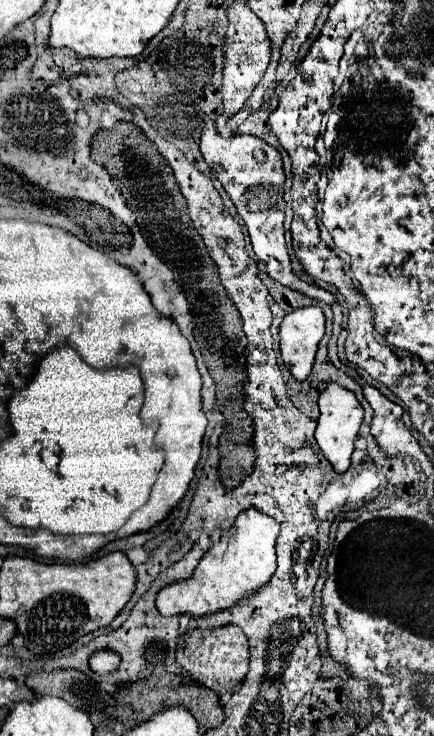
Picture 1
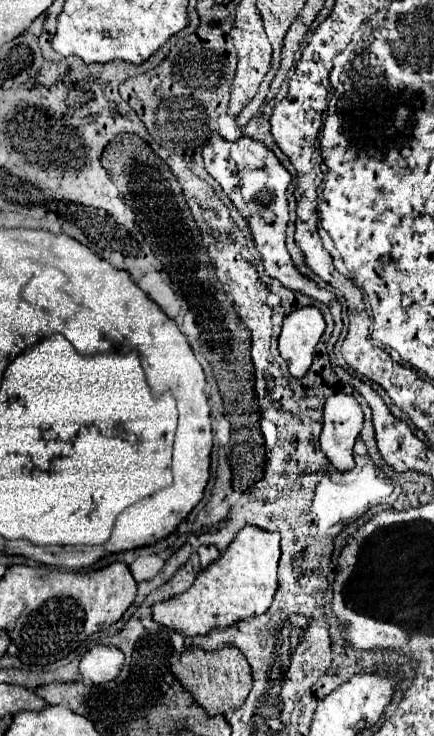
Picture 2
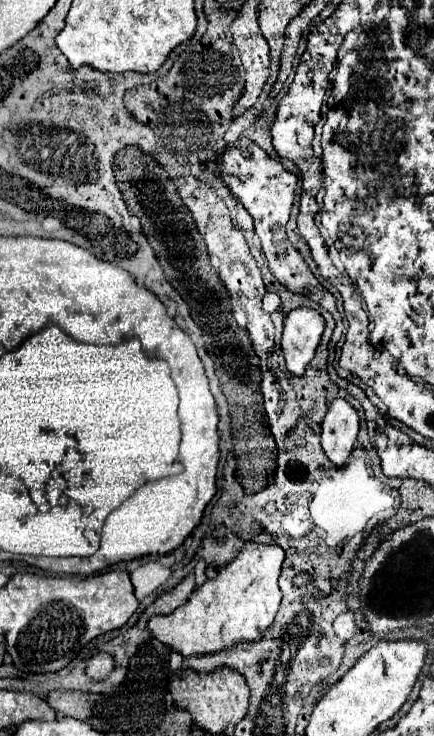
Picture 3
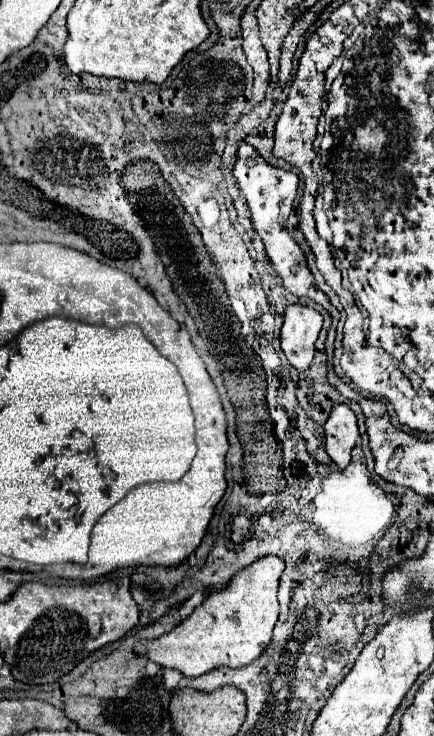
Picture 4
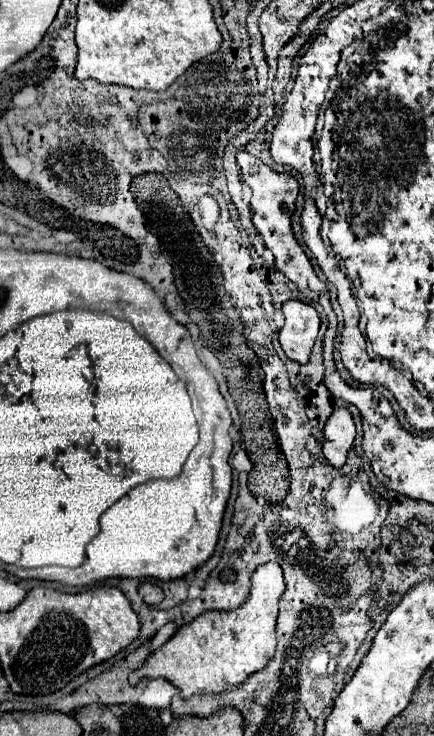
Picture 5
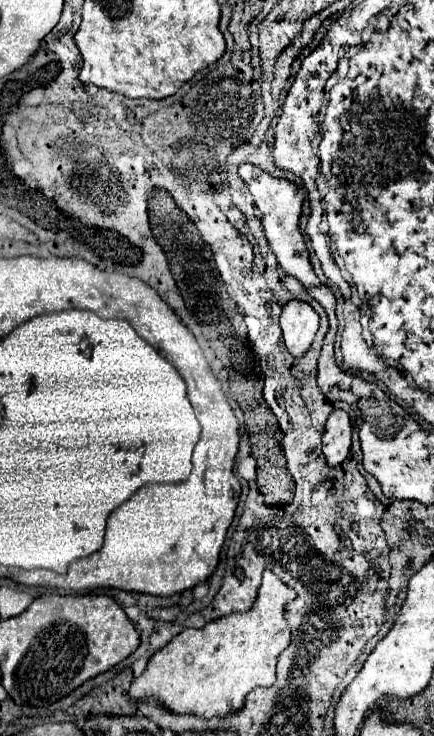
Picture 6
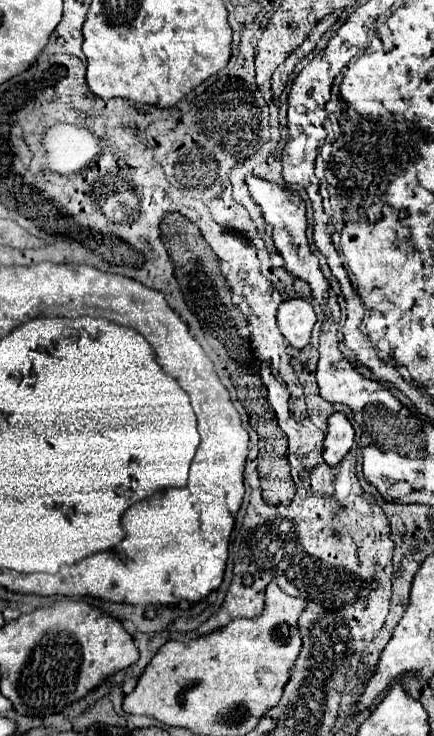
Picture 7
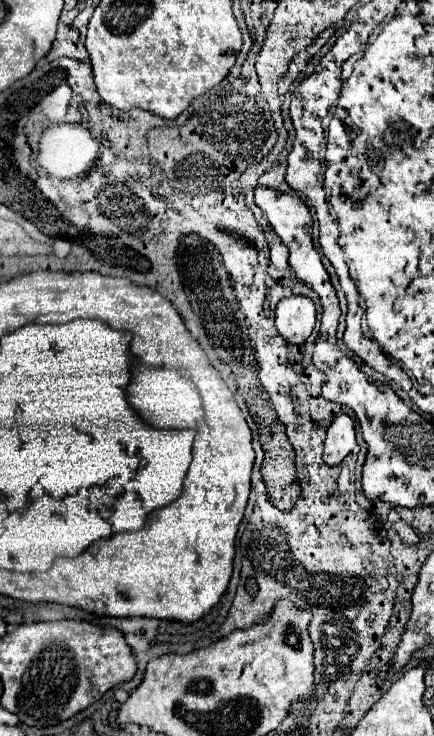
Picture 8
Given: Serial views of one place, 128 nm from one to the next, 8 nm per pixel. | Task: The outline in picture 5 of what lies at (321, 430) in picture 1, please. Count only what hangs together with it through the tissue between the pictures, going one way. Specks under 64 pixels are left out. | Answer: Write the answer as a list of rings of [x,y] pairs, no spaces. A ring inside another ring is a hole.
[[[336,408],[332,412],[324,428],[324,438],[324,456],[334,468],[342,468],[356,438],[356,426],[348,408]]]

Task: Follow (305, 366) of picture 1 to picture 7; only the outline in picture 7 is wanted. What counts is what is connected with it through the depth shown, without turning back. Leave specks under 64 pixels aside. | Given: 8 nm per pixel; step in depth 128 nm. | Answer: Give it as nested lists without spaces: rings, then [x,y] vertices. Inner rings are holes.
[[[302,298],[284,300],[278,308],[278,328],[292,348],[302,350],[310,344],[310,334],[316,322],[316,312],[310,302]]]

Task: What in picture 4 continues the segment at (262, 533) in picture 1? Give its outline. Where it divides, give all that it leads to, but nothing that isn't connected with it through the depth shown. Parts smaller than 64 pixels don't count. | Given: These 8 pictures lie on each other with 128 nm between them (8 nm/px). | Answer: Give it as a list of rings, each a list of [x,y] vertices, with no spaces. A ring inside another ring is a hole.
[[[274,554],[252,562],[248,568],[236,572],[224,588],[214,590],[186,620],[172,628],[172,632],[146,642],[142,650],[156,664],[176,668],[186,676],[200,676],[220,664],[238,668],[256,660],[268,646],[278,620],[276,592],[282,570],[284,560]]]

